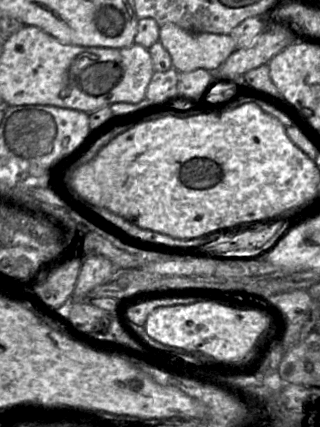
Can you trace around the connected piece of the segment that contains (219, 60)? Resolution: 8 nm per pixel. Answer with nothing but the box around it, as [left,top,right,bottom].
[158,23,236,73]

